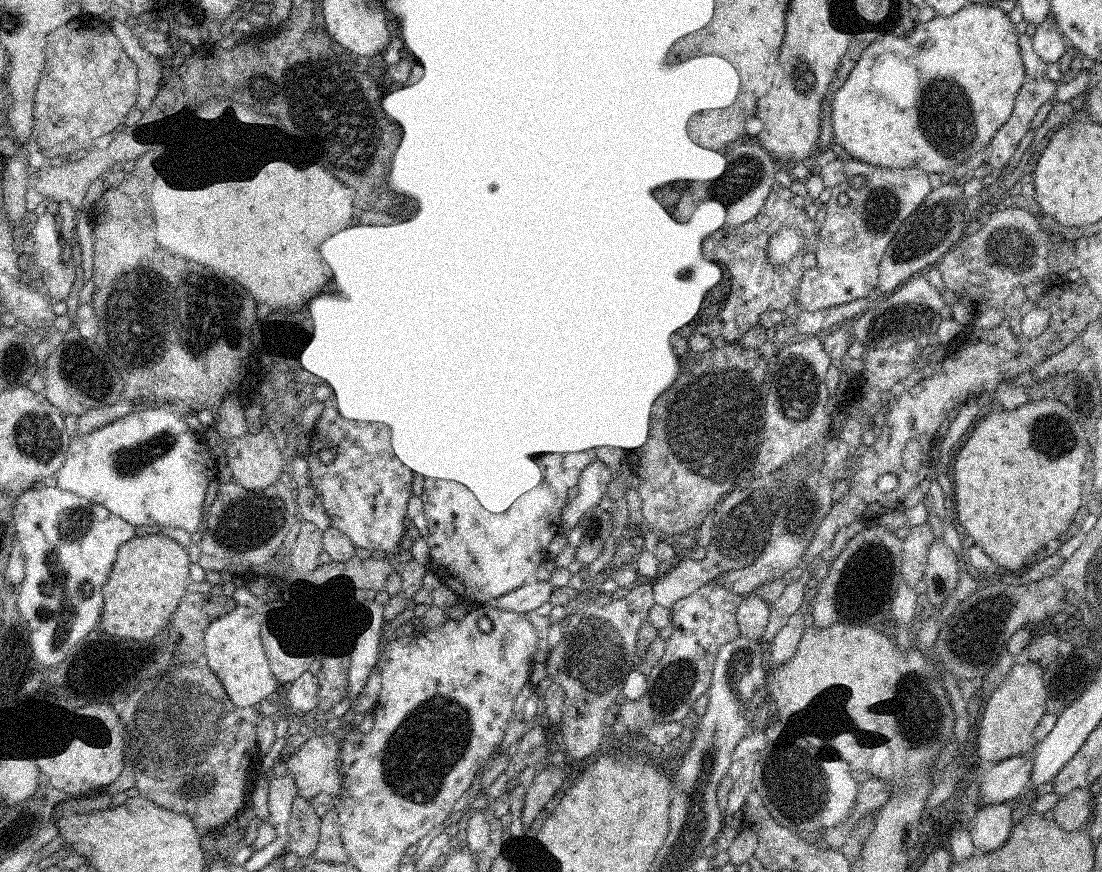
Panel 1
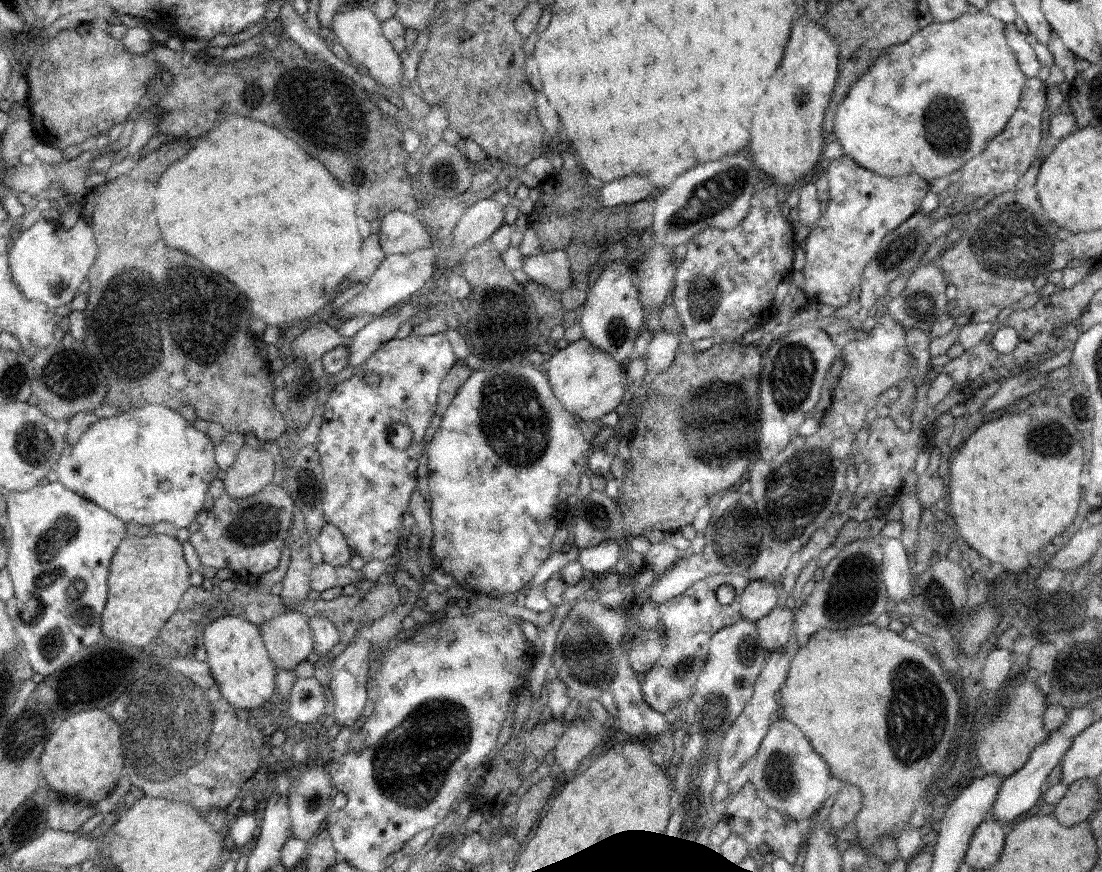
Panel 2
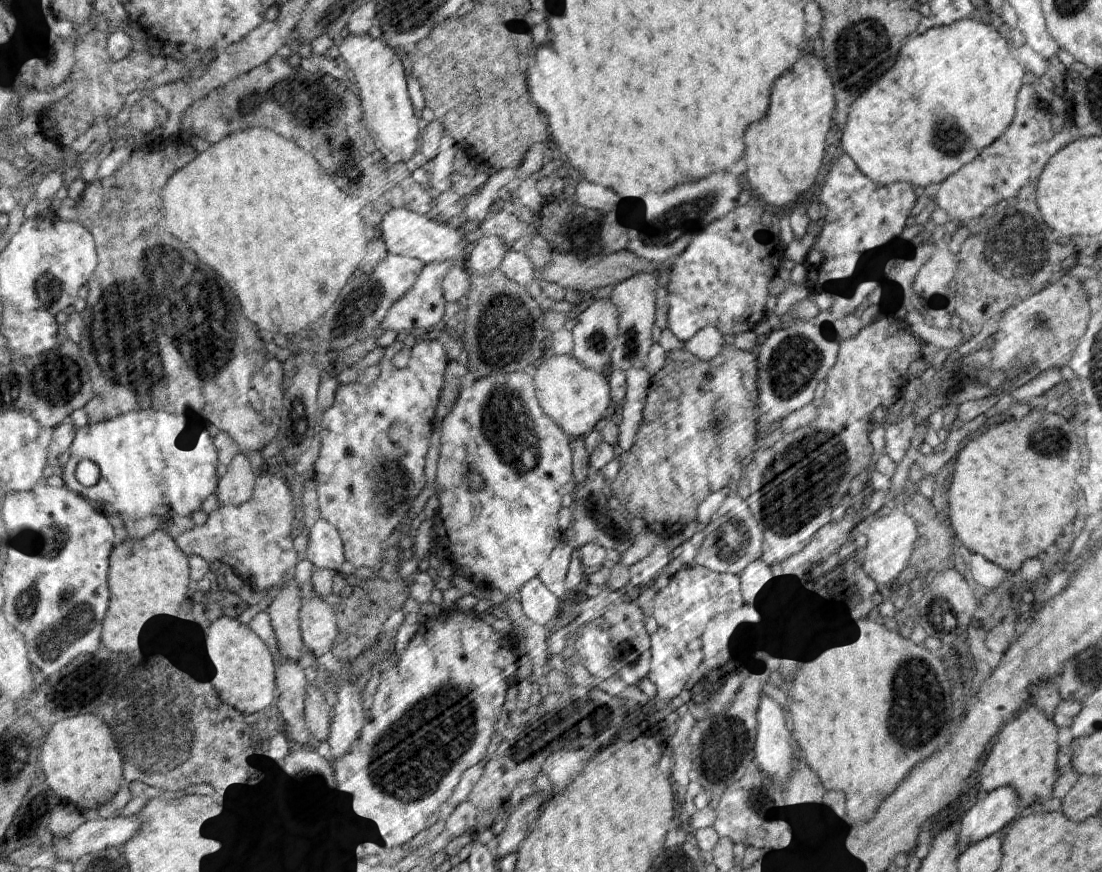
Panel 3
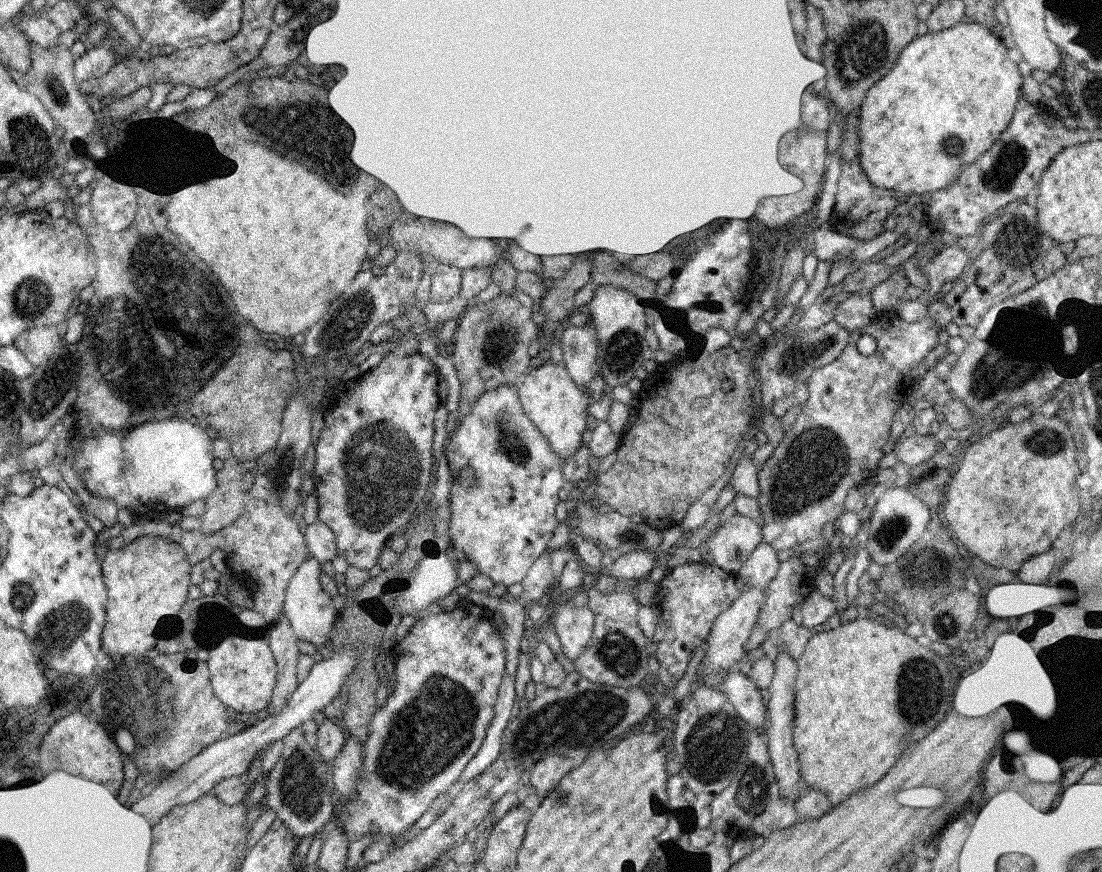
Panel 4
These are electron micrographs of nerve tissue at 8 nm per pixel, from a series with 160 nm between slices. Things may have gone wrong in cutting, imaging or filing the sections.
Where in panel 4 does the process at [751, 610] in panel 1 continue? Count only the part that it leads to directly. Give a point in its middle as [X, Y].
[762, 567]

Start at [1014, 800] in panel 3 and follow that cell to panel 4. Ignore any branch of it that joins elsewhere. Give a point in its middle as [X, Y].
[946, 871]

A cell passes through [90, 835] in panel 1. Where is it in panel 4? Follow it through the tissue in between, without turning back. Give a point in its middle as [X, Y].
[189, 855]

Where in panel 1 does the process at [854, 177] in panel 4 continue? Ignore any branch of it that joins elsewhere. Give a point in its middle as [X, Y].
[853, 238]

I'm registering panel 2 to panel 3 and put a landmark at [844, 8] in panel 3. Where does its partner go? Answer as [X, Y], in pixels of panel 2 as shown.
[844, 8]

